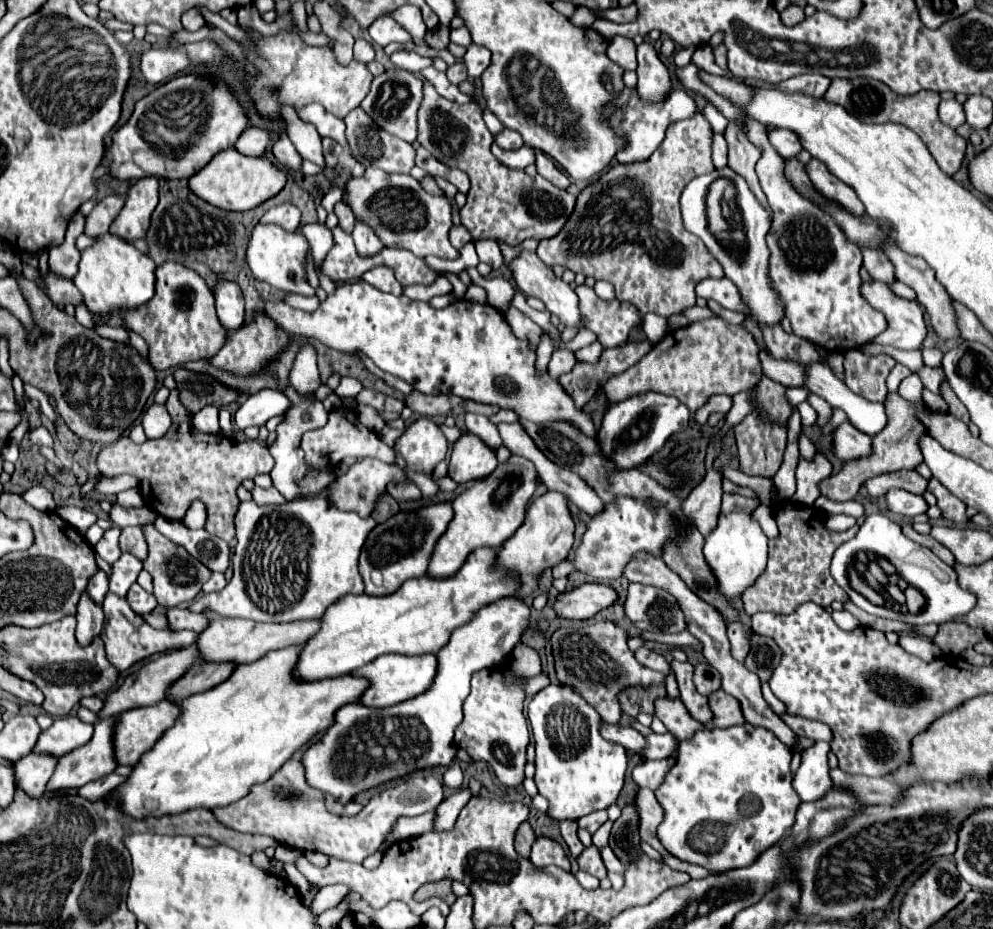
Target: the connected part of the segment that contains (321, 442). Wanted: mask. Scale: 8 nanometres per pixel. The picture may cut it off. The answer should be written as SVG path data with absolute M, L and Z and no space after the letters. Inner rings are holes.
M339 407L339 409L331 409L331 411L329 411L329 421L327 421L327 425L325 425L325 427L319 427L319 429L315 429L315 431L307 431L307 433L303 435L303 439L301 439L301 447L303 447L303 451L305 451L305 459L307 459L307 463L309 463L309 465L313 465L313 467L317 467L317 469L323 469L323 467L333 467L333 465L339 465L339 463L341 463L341 459L343 459L343 457L349 457L349 455L353 455L355 459L363 459L363 457L371 455L371 457L377 457L377 459L381 459L381 461L391 461L391 459L395 457L393 449L391 449L389 445L385 445L385 443L383 443L383 439L381 439L381 437L379 437L379 435L375 433L375 431L371 431L369 427L365 427L365 425L363 425L363 423L361 423L361 421L357 419L355 411L349 411L349 409L345 409L345 407ZM323 455L325 455L325 457L329 457L329 461L331 461L333 465L321 465L321 457L323 457Z

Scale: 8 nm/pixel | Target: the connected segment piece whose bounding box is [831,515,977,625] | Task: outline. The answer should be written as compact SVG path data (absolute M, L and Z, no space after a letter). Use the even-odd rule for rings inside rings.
M869 515L865 519L865 523L861 525L861 529L857 531L857 535L843 543L835 555L833 555L833 561L831 561L831 575L833 579L837 581L837 585L851 597L851 601L861 607L863 611L871 613L871 615L877 615L877 617L883 617L883 619L899 619L899 621L905 621L905 623L913 623L913 625L925 625L925 623L947 623L947 621L957 621L959 617L967 615L977 599L975 595L971 595L969 591L963 591L957 583L957 575L955 575L955 569L949 567L947 563L943 563L933 551L927 551L927 547L923 545L917 545L913 543L911 539L907 539L899 527L899 523L891 521L887 515ZM839 551L871 551L879 557L885 557L889 563L895 565L897 573L901 579L905 579L911 587L919 589L921 595L925 597L925 605L923 609L917 613L917 615L909 615L909 613L895 613L895 611L889 611L887 607L877 607L873 605L871 601L867 601L861 593L857 593L855 589L851 589L849 585L849 577L847 577L847 567L851 565L851 559L853 559L853 553L839 553Z

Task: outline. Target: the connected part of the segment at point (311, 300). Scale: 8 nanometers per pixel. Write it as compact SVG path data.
M289 294L285 297L284 303L293 308L313 312L319 307L320 300L317 296L306 297L298 294Z

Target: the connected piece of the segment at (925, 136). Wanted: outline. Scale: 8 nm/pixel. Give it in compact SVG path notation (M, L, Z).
M855 77L855 79L833 79L829 91L825 93L825 99L831 103L839 103L843 109L847 109L847 113L855 115L863 123L889 123L891 121L891 123L901 123L909 127L923 139L933 159L947 175L953 175L961 167L967 141L961 135L957 135L951 127L943 125L941 119L937 117L937 107L941 99L939 99L939 93L935 91L919 91L915 95L897 95L885 83L879 83L875 79Z

